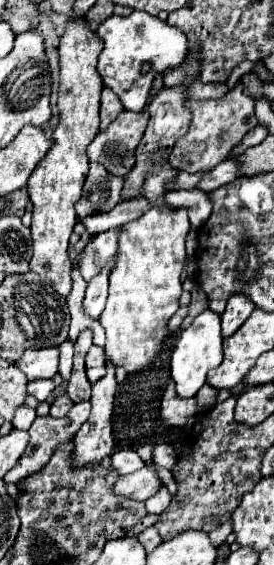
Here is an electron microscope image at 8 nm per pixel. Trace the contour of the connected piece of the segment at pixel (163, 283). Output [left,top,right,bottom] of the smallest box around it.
[100,206,190,374]

